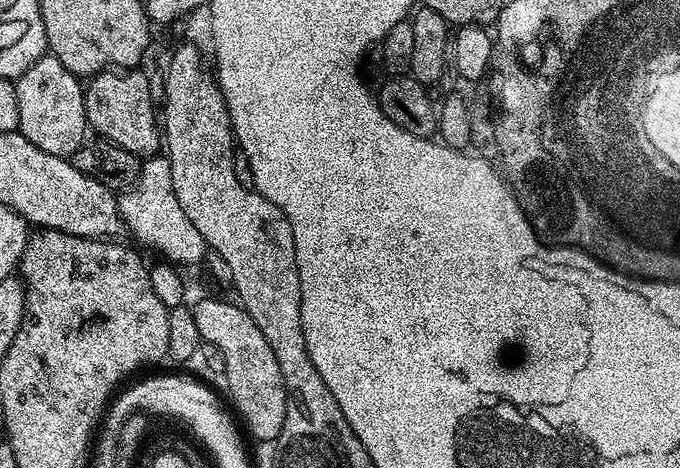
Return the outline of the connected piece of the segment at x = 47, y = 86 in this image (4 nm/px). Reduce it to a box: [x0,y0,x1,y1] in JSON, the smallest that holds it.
[15,54,90,158]

